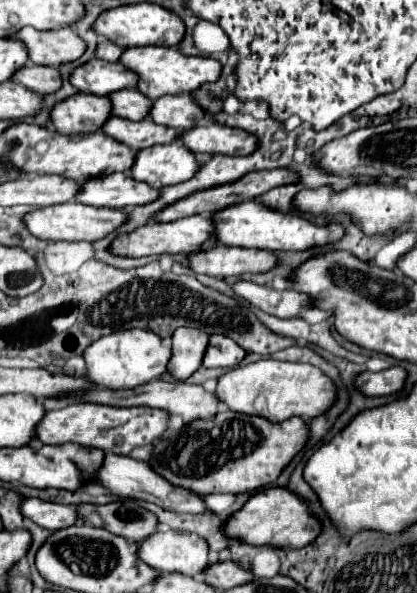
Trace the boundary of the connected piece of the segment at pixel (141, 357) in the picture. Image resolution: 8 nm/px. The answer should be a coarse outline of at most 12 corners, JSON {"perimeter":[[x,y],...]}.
{"perimeter":[[143,329],[85,351],[85,379],[131,389],[165,373],[169,347]]}

